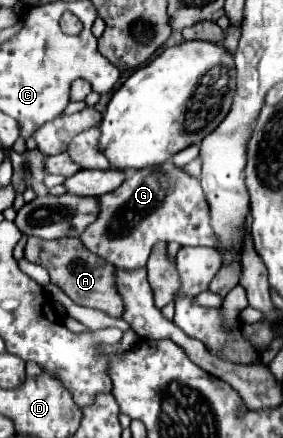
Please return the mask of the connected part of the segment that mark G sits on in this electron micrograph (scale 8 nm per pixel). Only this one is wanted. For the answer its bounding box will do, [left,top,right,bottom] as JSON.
[80,162,216,272]

